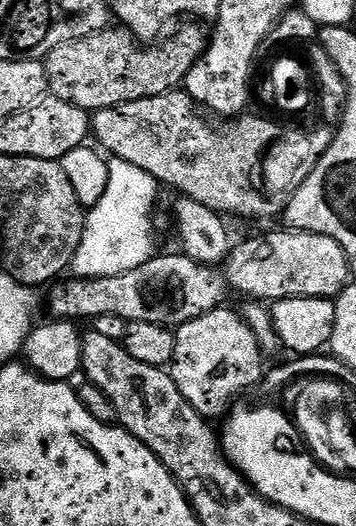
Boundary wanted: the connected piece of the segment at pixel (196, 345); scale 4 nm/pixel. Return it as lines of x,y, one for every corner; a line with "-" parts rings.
222,306
182,324
176,329
171,375
175,386
179,386
181,397
187,402
191,402
191,406
200,416
214,418
213,416
222,415
221,417
224,417
226,415
225,403
240,388
247,387
249,383
252,385
262,375
261,355
263,355
263,349
258,344
253,331
247,326
247,322
241,317
240,311
232,312
229,306

